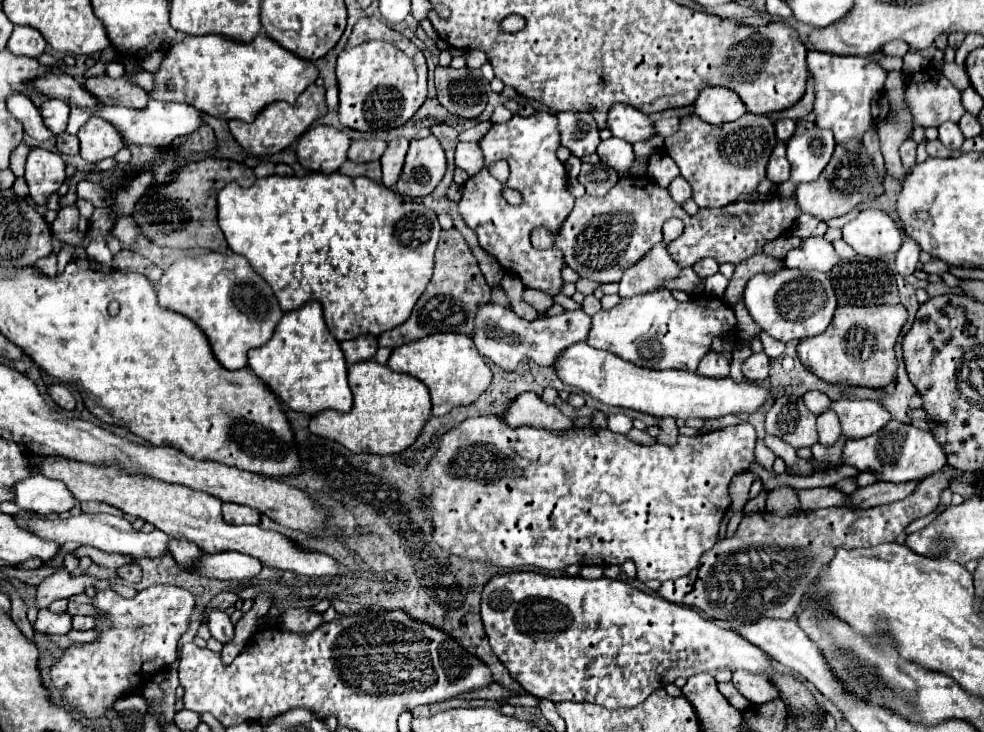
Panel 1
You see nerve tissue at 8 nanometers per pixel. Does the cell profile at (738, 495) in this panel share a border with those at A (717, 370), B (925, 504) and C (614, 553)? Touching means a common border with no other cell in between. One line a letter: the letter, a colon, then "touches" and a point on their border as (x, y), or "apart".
A: apart
B: touches (736, 529)
C: touches (730, 485)

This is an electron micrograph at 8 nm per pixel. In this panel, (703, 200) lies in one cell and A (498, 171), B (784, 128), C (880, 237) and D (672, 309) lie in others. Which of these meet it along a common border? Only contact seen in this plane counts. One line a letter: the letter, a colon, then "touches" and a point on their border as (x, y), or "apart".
A: apart
B: touches (775, 131)
C: apart
D: apart

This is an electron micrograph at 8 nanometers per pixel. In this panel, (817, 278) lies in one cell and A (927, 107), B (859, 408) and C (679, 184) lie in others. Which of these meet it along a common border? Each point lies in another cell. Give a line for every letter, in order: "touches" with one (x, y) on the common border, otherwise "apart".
A: apart
B: apart
C: apart

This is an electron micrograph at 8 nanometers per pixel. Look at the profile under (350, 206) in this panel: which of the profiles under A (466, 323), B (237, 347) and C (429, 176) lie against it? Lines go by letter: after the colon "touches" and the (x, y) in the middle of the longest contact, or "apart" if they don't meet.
A: touches (423, 290)
B: touches (261, 277)
C: touches (399, 193)

